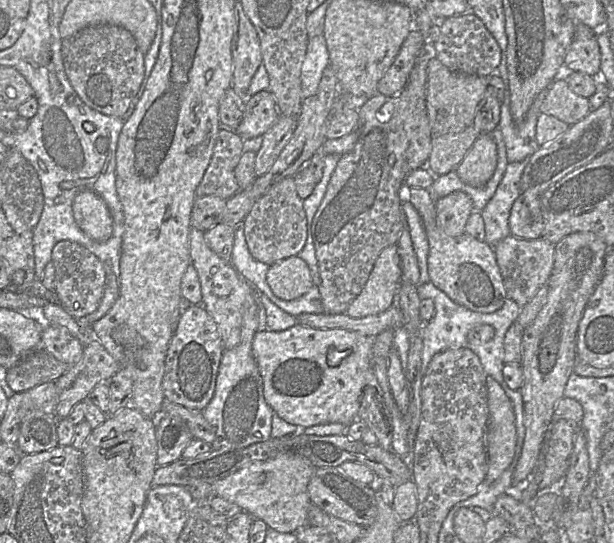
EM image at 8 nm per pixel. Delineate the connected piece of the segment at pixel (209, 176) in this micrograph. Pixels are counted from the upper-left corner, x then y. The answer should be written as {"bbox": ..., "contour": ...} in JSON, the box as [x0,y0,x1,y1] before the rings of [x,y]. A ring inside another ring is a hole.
{"bbox":[196,127,243,199],"contour":[[[221,127],[211,161],[197,186],[196,198],[213,195],[229,199],[239,191],[234,169],[243,153],[243,139],[234,131]]]}

